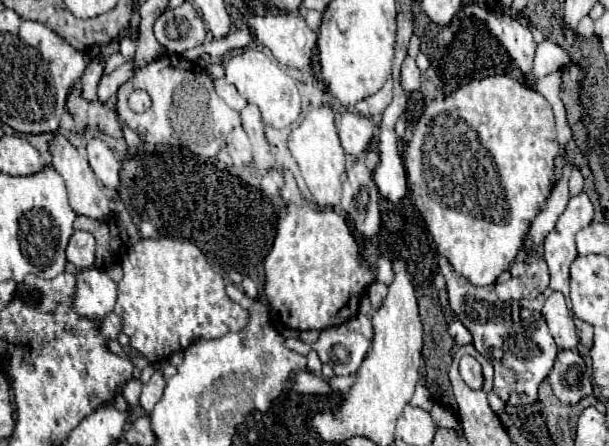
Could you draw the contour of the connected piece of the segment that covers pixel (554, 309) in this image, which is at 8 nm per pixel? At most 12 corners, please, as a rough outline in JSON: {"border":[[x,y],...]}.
{"border":[[553,292],[543,318],[557,348],[577,350],[579,338],[561,292]]}

